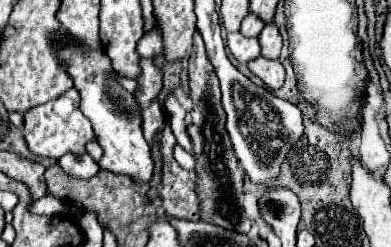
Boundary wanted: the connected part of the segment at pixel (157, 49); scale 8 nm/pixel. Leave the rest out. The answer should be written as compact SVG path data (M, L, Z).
M155 25L155 29L151 31L151 33L147 33L147 35L143 35L141 39L139 39L139 43L137 43L137 53L141 55L141 57L153 57L153 55L163 55L163 51L161 51L161 31L159 31L159 27Z

